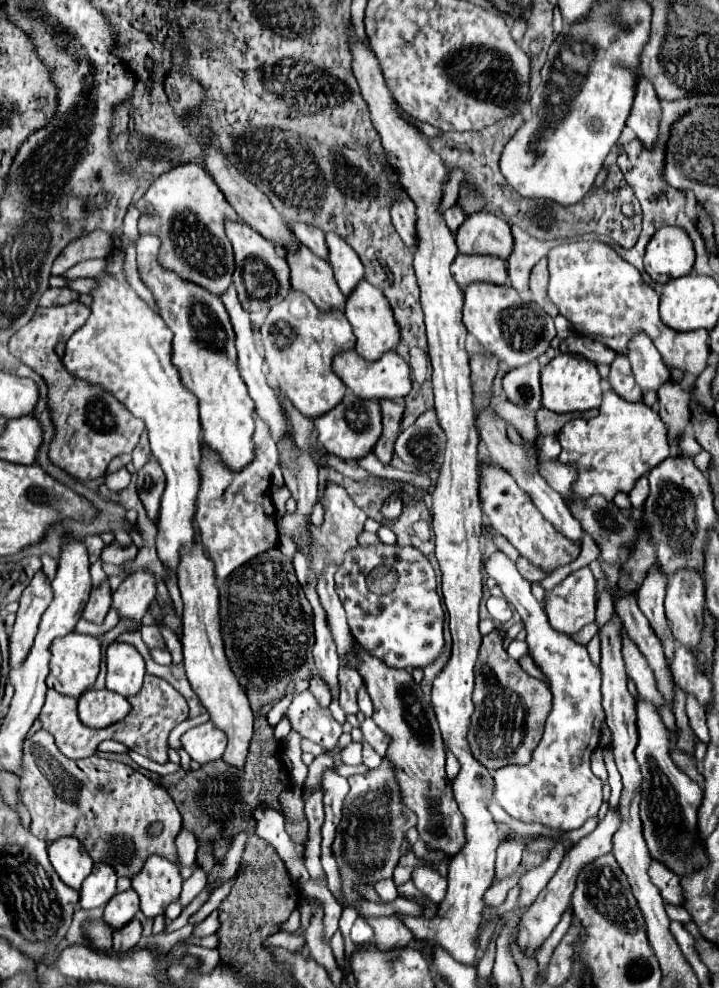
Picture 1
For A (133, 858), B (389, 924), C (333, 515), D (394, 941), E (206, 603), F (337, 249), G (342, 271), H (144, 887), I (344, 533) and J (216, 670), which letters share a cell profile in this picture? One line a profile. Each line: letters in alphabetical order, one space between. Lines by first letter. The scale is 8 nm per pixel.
A
B D
C I
E J
F G
H

